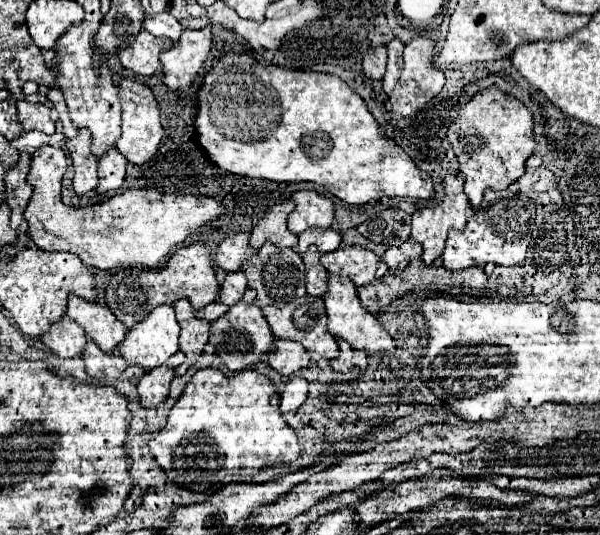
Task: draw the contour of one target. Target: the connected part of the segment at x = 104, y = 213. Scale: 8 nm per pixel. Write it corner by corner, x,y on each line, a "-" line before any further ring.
41,146
33,152
29,170
33,196
23,216
37,248
73,252
91,268
159,268
189,234
223,212
223,206
209,196
165,194
153,188
125,190
93,208
71,208
61,202
62,179
67,167
67,156
61,148

